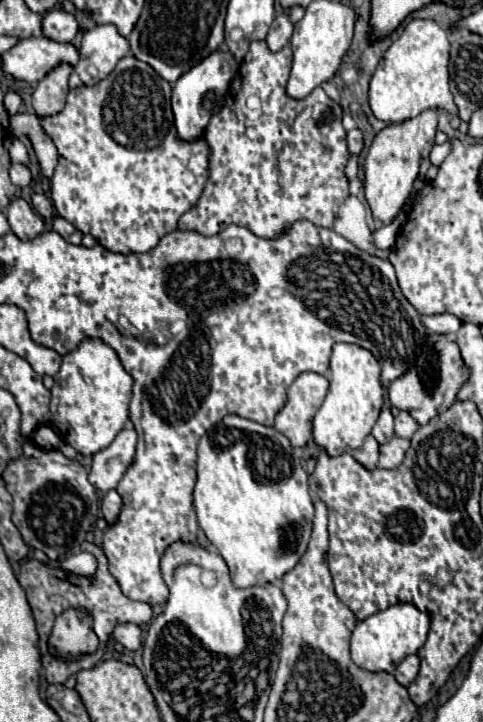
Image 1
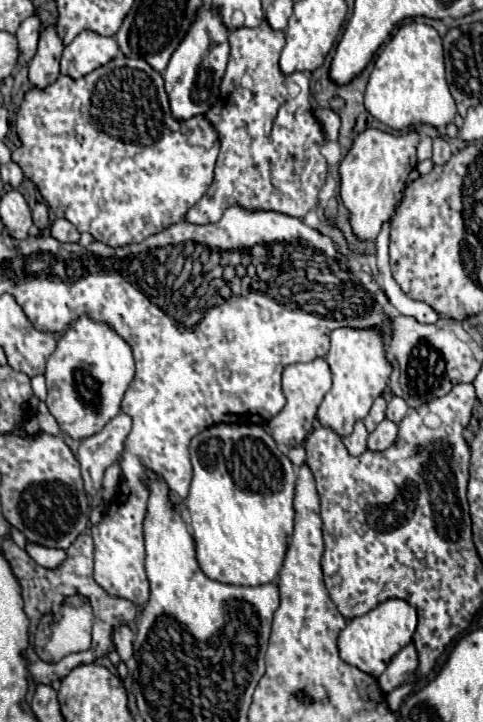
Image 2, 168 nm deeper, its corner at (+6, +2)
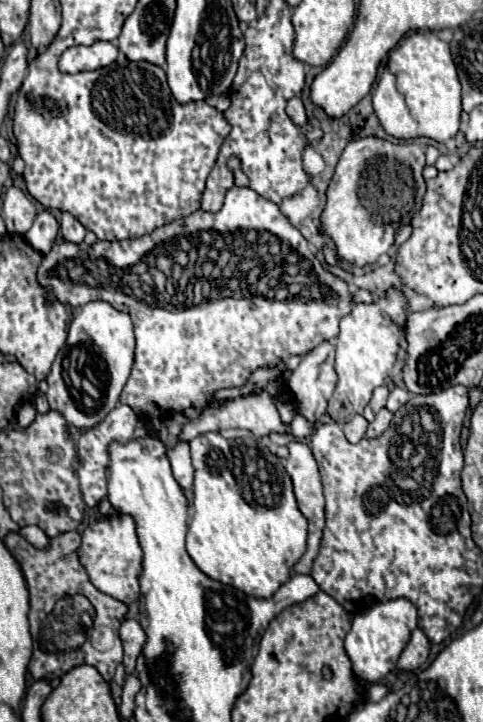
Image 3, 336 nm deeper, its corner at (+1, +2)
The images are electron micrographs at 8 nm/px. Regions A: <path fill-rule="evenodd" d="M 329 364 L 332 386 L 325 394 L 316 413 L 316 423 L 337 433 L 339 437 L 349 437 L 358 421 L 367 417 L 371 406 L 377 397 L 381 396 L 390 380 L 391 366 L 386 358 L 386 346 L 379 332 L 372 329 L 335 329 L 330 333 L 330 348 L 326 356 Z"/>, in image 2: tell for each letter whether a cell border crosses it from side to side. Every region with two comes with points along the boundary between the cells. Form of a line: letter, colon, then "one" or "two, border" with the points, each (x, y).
A: one

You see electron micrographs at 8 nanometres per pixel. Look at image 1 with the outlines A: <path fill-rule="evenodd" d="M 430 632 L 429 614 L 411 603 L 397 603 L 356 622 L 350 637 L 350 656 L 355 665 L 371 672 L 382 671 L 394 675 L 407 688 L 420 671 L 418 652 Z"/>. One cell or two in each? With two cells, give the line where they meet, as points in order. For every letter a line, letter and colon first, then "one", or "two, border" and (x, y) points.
A: two, border (417, 654), (409, 654), (395, 668), (393, 673)

